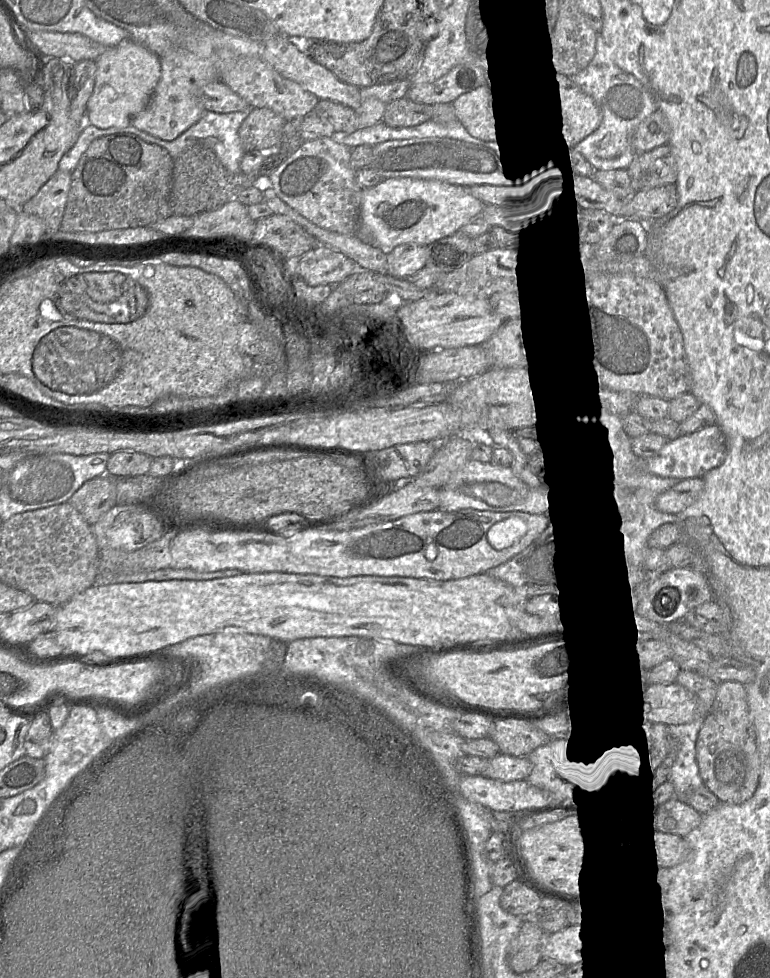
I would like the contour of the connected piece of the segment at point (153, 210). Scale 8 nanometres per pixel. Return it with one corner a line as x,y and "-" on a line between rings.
117,133
99,137
91,142
87,150
81,156
77,166
71,172
71,186
68,193
64,215
60,224
60,230
69,233
75,232
100,232
104,230
147,227
171,216
169,207
169,195
172,188
174,160
163,147
148,143
132,133

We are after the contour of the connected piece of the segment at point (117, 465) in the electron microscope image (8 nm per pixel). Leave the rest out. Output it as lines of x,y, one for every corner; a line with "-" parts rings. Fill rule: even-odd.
117,451
110,455
106,474
111,477
131,477
148,474
153,458
135,451

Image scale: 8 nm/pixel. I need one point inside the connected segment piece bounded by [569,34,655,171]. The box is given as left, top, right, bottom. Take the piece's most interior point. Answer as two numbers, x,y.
625,103

